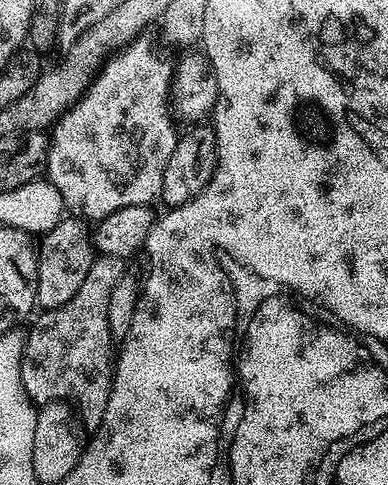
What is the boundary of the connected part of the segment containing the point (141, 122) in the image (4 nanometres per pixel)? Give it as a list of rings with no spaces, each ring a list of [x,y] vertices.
[[[152,56],[144,59],[142,77],[138,73],[132,79],[126,75],[132,61],[118,61],[108,69],[108,79],[100,78],[100,83],[93,80],[82,100],[54,124],[45,174],[66,202],[67,212],[97,221],[116,213],[116,209],[128,209],[128,205],[153,204],[153,199],[161,196],[164,169],[180,135],[174,132],[169,103],[171,68],[162,62],[156,79],[156,65],[150,63]]]

